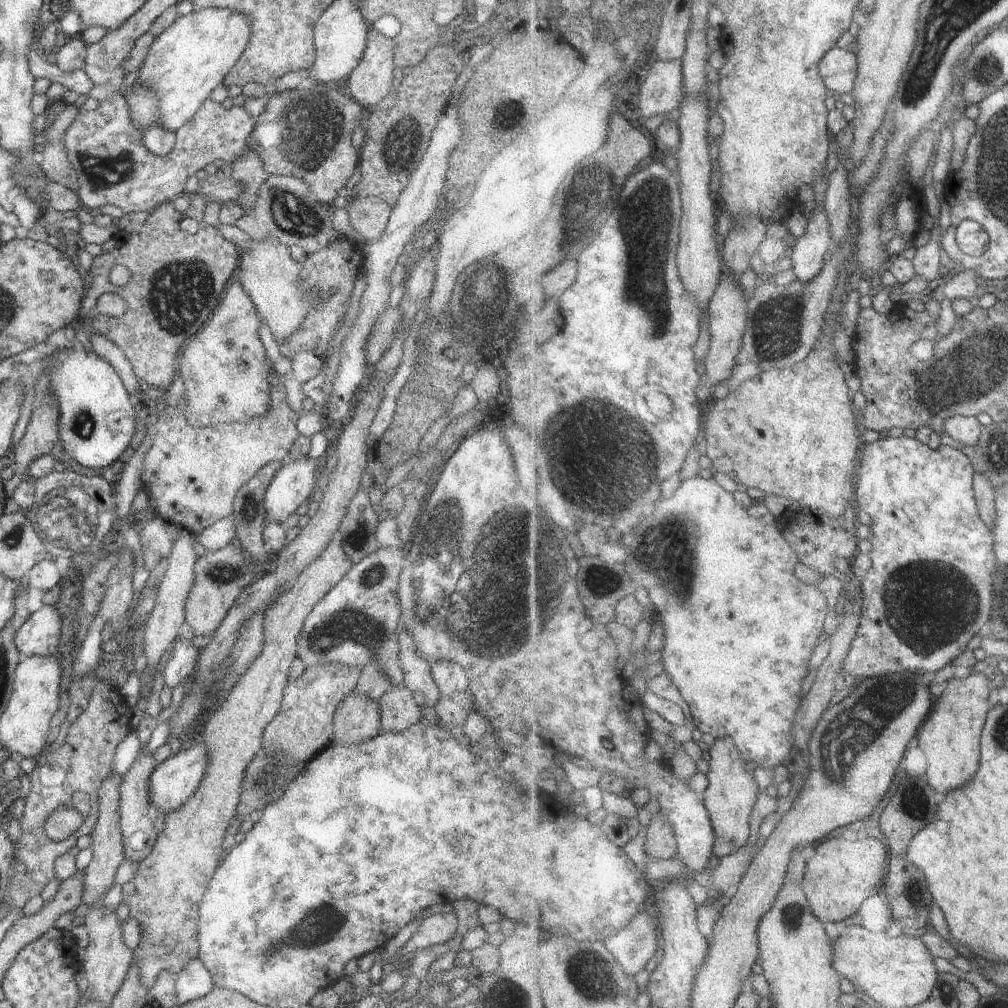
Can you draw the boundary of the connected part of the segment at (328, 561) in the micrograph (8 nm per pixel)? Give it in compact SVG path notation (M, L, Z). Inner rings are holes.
M339 537L328 542L328 546L318 554L316 560L308 568L300 572L300 576L294 579L292 588L283 590L265 609L263 620L264 644L262 650L254 662L250 662L248 670L234 682L232 690L222 697L222 700L213 707L213 714L207 721L202 734L203 743L208 750L208 766L204 772L204 778L200 780L198 790L178 810L165 814L164 824L159 829L156 842L150 854L138 863L138 872L134 880L122 885L122 898L124 904L130 908L129 916L132 916L142 930L142 940L133 950L133 962L138 966L140 972L140 984L142 993L154 986L157 976L166 970L177 974L190 964L198 956L198 904L206 892L206 886L214 874L214 870L220 866L222 858L222 842L226 828L230 820L235 816L235 810L240 802L240 794L244 787L242 778L244 770L250 764L250 760L259 754L263 748L264 729L270 721L278 714L281 707L283 690L290 679L288 674L292 662L298 654L298 636L304 628L306 617L318 604L325 594L328 594L352 568L352 562L348 560L344 548L340 546Z

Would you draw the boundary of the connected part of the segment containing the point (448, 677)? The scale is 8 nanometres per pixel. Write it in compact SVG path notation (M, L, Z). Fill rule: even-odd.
M436 660L430 666L431 675L441 696L452 696L456 692L468 692L469 678L462 666L452 660Z

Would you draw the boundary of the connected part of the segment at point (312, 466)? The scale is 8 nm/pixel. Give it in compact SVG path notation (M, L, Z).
M309 455L291 465L282 463L265 492L266 522L284 524L302 502L311 500L321 472L318 464Z

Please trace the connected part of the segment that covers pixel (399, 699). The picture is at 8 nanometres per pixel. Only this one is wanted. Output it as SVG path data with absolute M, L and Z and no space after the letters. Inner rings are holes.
M392 686L379 698L378 704L383 732L402 732L422 720L421 707L406 686Z

